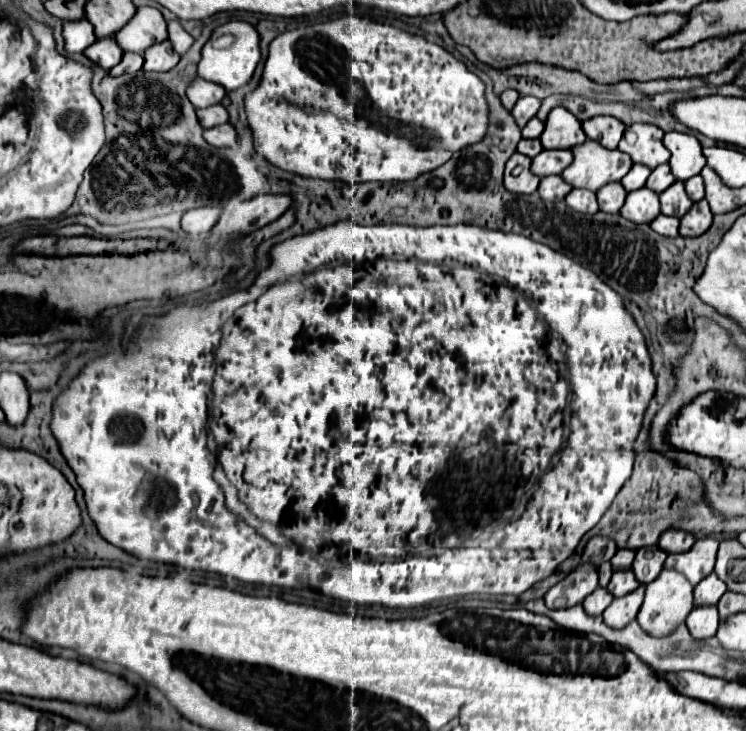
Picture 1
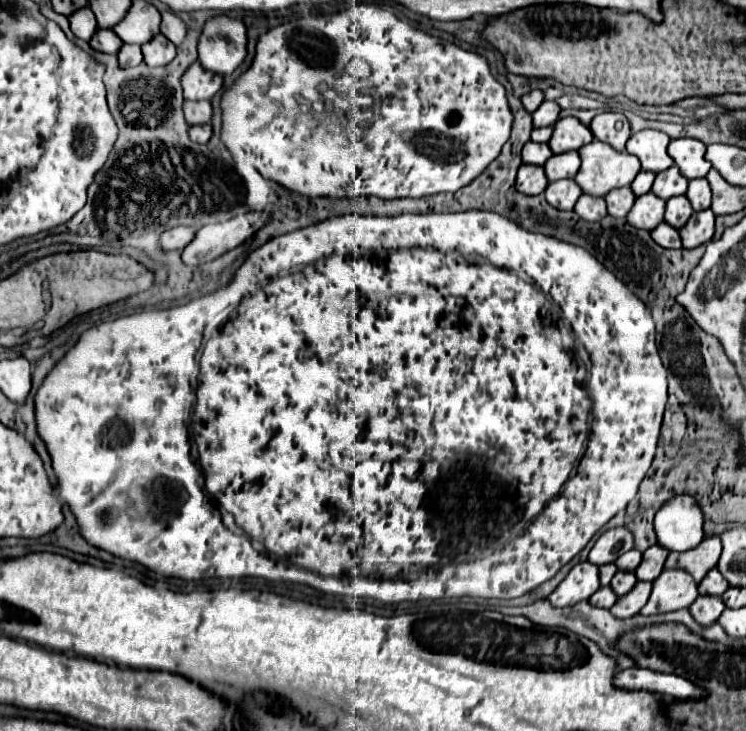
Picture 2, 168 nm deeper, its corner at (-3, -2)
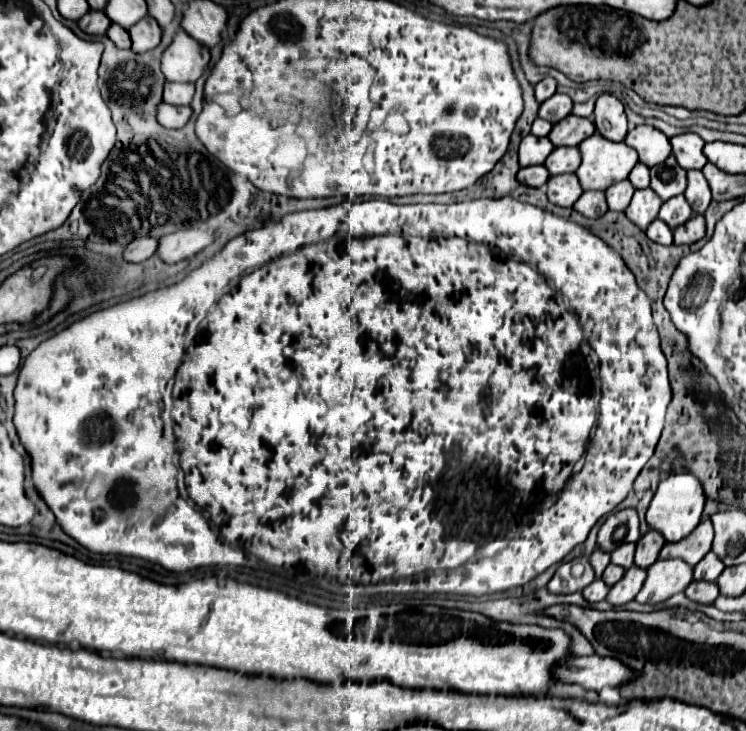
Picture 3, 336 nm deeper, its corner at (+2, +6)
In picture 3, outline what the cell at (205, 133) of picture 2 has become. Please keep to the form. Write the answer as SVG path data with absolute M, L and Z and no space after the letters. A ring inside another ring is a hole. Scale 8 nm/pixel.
M162 102L158 106L158 122L166 128L184 128L192 116L190 106L170 106Z

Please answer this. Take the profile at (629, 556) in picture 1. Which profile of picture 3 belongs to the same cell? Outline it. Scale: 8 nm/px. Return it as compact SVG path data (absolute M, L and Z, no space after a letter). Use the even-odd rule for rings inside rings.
M622 544L612 552L612 564L618 564L622 568L634 566L634 544Z

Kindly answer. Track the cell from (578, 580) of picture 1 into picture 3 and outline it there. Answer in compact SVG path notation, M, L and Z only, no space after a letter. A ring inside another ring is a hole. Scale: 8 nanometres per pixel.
M580 556L578 562L584 564L584 574L578 576L578 578L574 578L572 572L570 572L572 562L558 566L554 578L548 582L548 590L552 594L572 594L572 592L578 592L578 590L586 588L590 582L594 582L594 570L592 570L588 558L586 556Z

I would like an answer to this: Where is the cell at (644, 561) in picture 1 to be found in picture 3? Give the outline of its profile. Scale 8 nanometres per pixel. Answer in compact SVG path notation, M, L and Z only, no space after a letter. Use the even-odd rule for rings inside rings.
M648 532L636 542L636 566L640 568L650 568L658 560L658 552L664 546L664 538L658 532Z

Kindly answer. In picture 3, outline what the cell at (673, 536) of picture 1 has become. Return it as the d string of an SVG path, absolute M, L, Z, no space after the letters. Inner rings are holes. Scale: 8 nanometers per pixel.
M692 474L668 476L666 480L660 482L656 496L650 502L650 508L646 512L646 522L652 530L658 530L666 538L666 542L678 542L698 526L704 502L706 502L704 490Z

